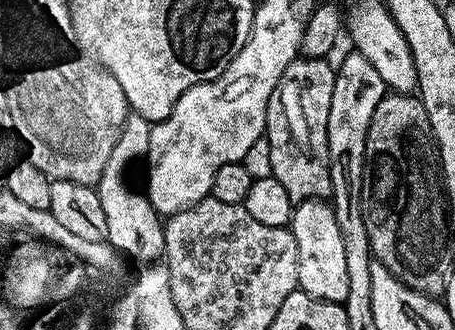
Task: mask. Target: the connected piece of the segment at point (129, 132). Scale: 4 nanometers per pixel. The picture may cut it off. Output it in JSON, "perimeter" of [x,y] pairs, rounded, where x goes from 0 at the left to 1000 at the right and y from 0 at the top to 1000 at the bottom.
{"perimeter":[[[292,345],[279,348],[264,418],[255,442],[246,442],[246,479],[229,503],[229,527],[215,542],[211,579],[220,600],[220,627],[229,636],[229,664],[237,673],[237,709],[233,727],[253,764],[270,779],[288,776],[295,788],[316,788],[312,794],[338,794],[349,785],[365,761],[365,706],[360,700],[358,670],[347,642],[330,621],[327,600],[319,579],[295,548],[295,530],[305,530],[308,500],[319,488],[325,467],[325,430],[330,427],[332,376],[316,358]]]}

